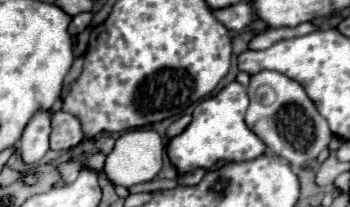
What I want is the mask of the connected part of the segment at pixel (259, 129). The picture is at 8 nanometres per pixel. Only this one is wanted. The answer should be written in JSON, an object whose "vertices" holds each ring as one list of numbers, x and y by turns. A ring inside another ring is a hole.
{"vertices":[[262,70,250,76,248,84,250,106,246,110,246,122,256,130,258,138,278,156,286,158,292,166,304,168,316,160,316,156,328,148,332,132,328,122,318,114,314,102,306,96,304,88,288,76,272,70]]}

